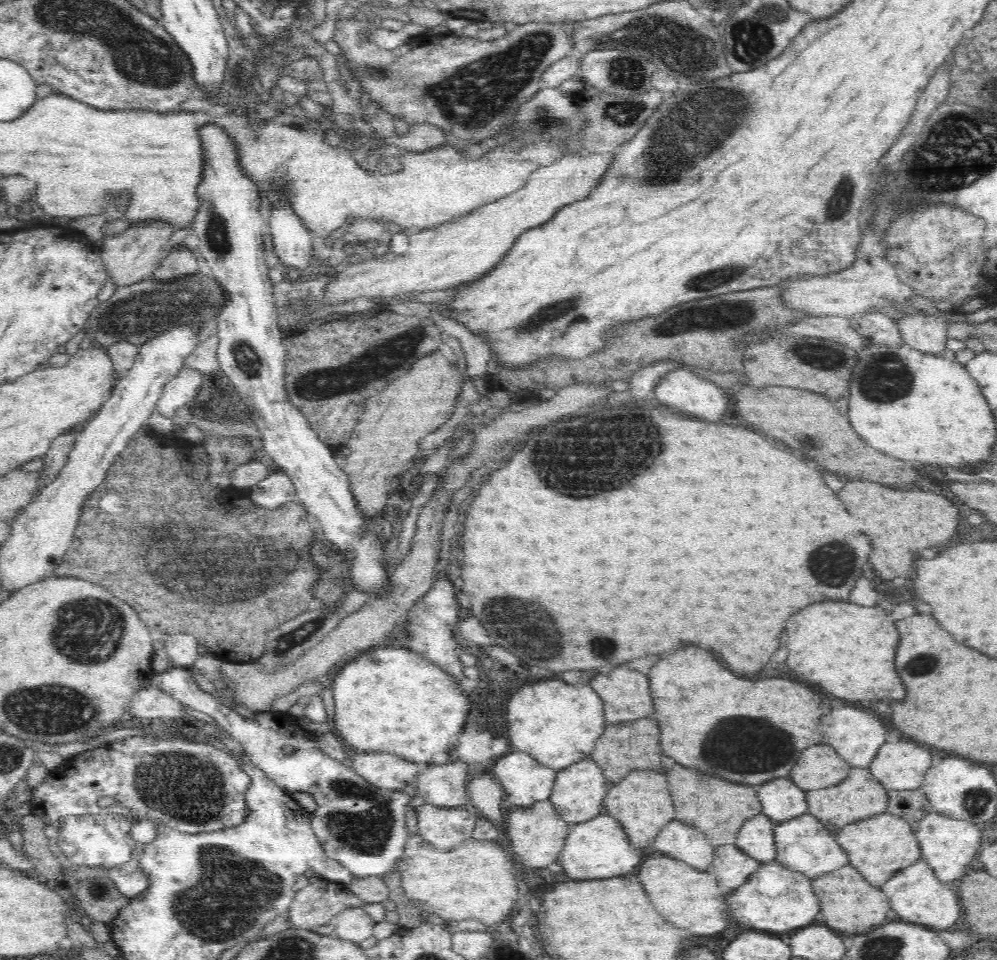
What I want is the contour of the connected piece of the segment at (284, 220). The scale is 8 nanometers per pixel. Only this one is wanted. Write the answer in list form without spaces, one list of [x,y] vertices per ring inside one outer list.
[[[284,200],[270,208],[269,225],[274,254],[284,268],[306,270],[314,256],[310,231],[290,209],[290,202]]]

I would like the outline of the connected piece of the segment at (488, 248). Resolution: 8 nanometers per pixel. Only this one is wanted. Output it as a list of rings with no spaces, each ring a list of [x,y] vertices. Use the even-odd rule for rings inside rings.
[[[614,152],[590,153],[586,158],[570,156],[554,166],[538,168],[522,190],[494,204],[482,206],[470,216],[456,218],[434,230],[412,234],[406,254],[400,256],[388,252],[379,257],[367,254],[362,262],[341,267],[334,279],[328,282],[322,300],[328,306],[362,296],[377,303],[389,303],[396,301],[399,294],[444,290],[477,281],[503,259],[522,232],[547,223],[558,208],[586,199],[592,188],[598,186],[613,156]]]

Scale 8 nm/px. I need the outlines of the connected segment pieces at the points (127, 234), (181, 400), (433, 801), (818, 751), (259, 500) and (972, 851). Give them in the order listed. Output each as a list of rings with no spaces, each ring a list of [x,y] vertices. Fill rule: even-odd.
[[[148,220],[140,224],[132,224],[121,235],[108,235],[102,240],[101,263],[117,287],[127,287],[150,279],[152,272],[159,266],[159,258],[163,249],[169,244],[169,238],[175,231],[167,222]]]
[[[182,368],[178,376],[174,376],[162,392],[162,397],[156,406],[158,414],[172,419],[178,408],[185,406],[198,394],[206,376],[193,368]]]
[[[455,757],[445,765],[431,762],[414,778],[416,794],[422,796],[425,804],[447,809],[462,807],[469,799],[466,782],[471,774],[466,763]]]
[[[822,743],[809,746],[802,752],[788,778],[806,792],[840,784],[846,780],[852,767],[834,748]]]
[[[279,468],[273,471],[250,490],[249,499],[262,508],[279,508],[292,500],[297,501],[297,492],[291,478]]]
[[[928,814],[922,818],[915,835],[918,838],[922,859],[934,868],[936,876],[942,882],[960,878],[980,850],[980,828],[978,826],[949,816],[942,816],[942,814]]]

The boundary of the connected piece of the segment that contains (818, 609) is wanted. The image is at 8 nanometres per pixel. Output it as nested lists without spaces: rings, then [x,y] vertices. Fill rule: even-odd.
[[[822,602],[808,606],[794,614],[786,622],[786,648],[788,648],[788,666],[798,674],[802,682],[814,682],[824,690],[832,692],[836,698],[844,698],[850,702],[856,700],[904,700],[906,690],[902,680],[894,670],[894,658],[898,648],[898,632],[892,622],[888,622],[886,612],[880,606],[874,608],[848,604],[848,602]]]

